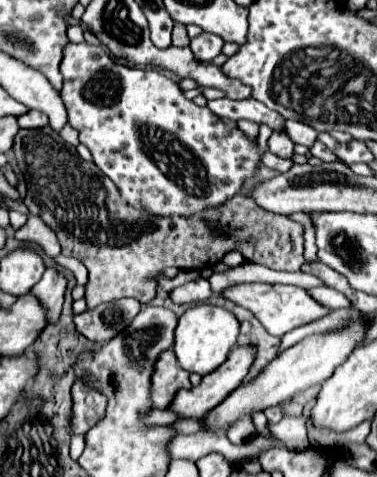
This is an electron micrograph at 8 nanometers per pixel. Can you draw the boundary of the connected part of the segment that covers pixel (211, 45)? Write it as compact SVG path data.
M202 32L200 36L190 40L192 54L196 54L196 58L200 58L202 62L216 58L222 52L222 46L224 46L222 38L218 38L216 34L210 34L210 32Z

